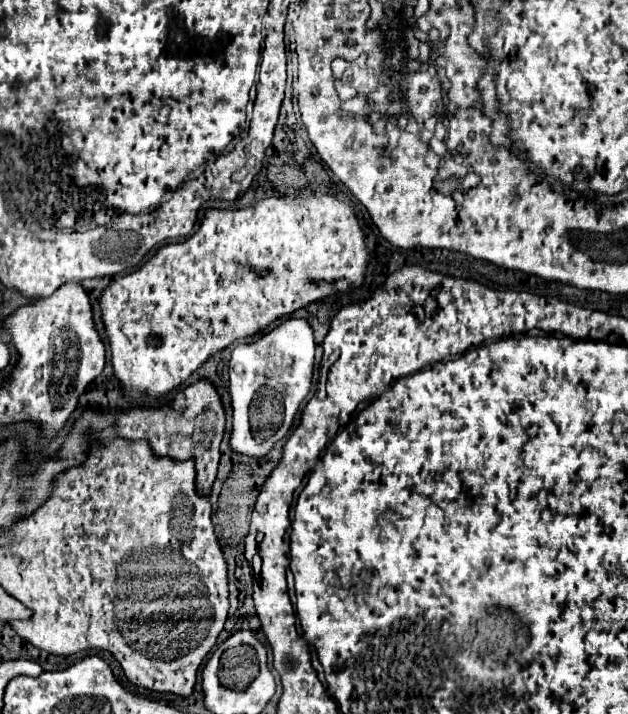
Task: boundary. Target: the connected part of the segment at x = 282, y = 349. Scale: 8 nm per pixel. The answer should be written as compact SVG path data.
M287 318L275 330L233 350L229 362L233 452L247 458L263 458L289 432L297 408L311 388L313 356L315 338L307 318Z

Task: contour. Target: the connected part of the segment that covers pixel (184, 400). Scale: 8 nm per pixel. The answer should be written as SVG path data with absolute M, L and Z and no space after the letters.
M207 378L197 380L195 384L179 390L173 402L157 406L157 408L145 408L145 406L133 406L129 410L119 408L113 412L113 420L121 436L131 438L131 440L147 438L155 454L171 456L179 460L195 458L197 460L197 490L201 494L211 492L211 486L217 474L217 464L219 464L219 444L223 440L225 422L227 422L221 396L211 380Z

